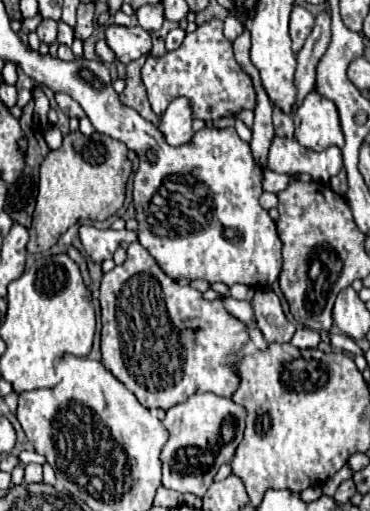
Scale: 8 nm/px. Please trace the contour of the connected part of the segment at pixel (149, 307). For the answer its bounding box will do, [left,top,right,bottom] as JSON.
[101,242,249,410]

